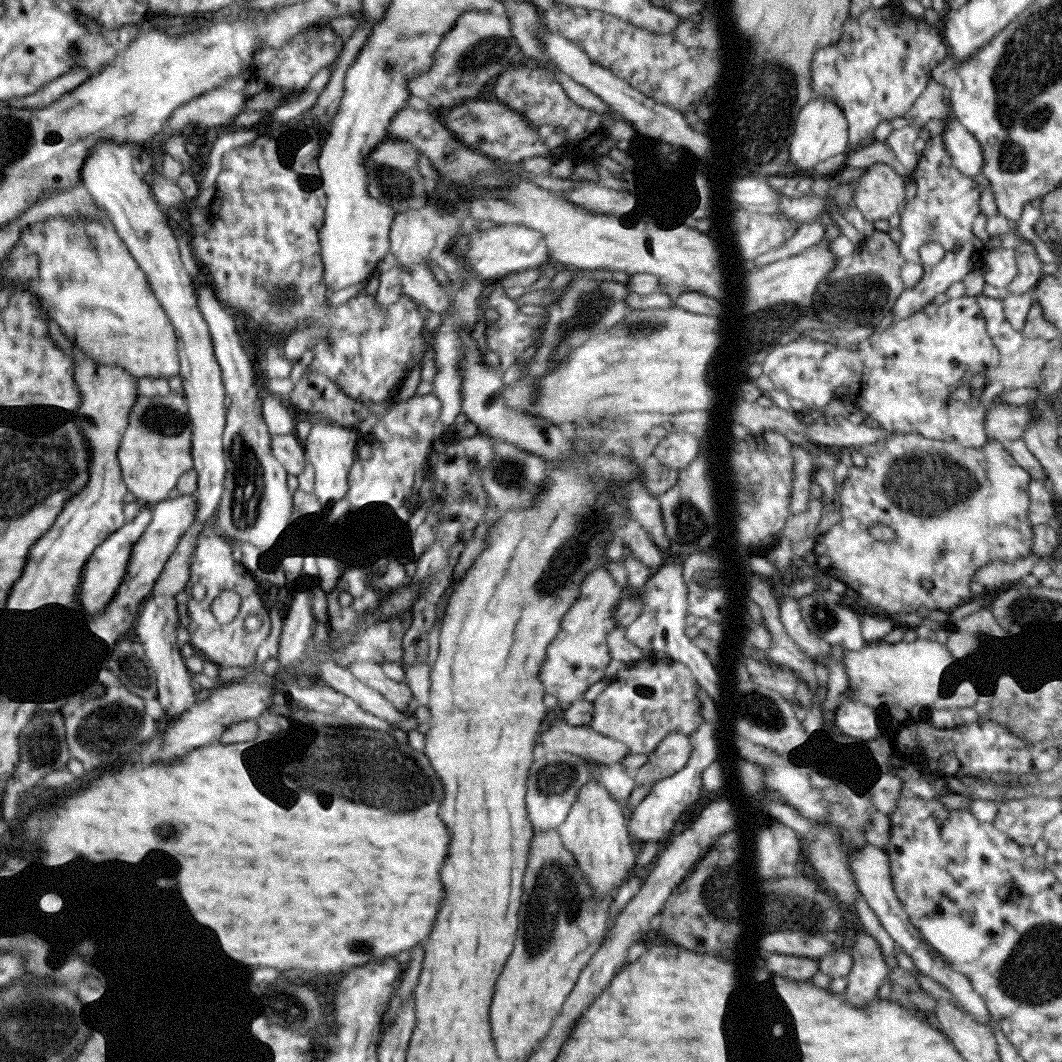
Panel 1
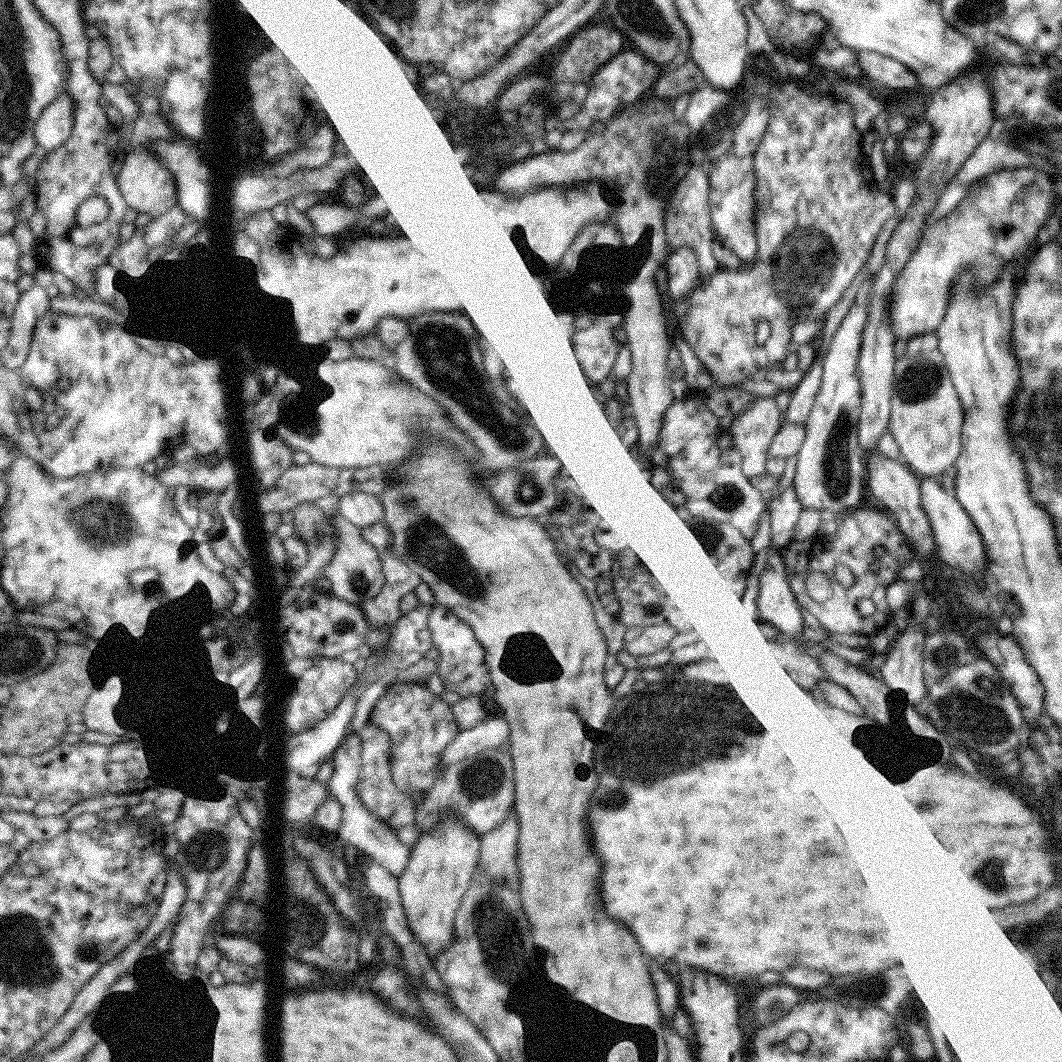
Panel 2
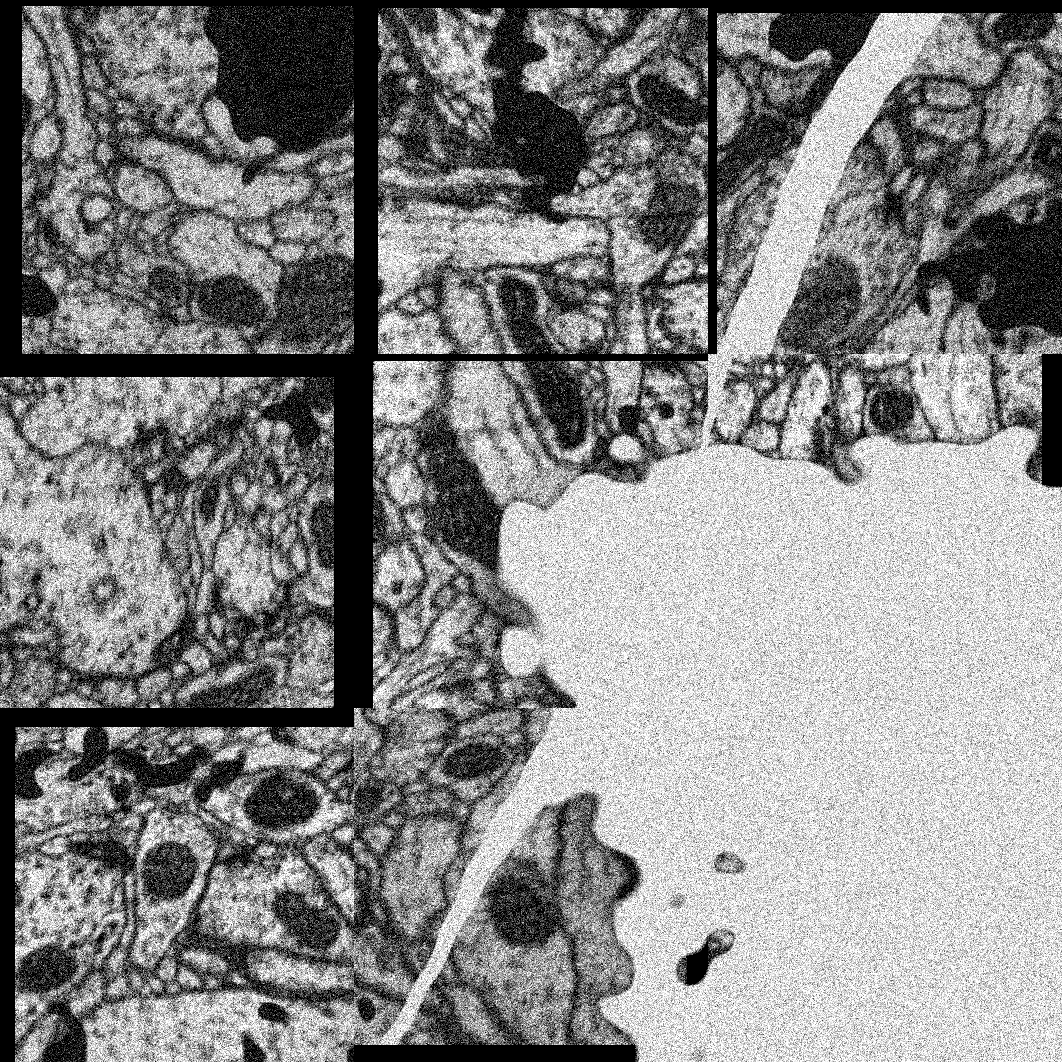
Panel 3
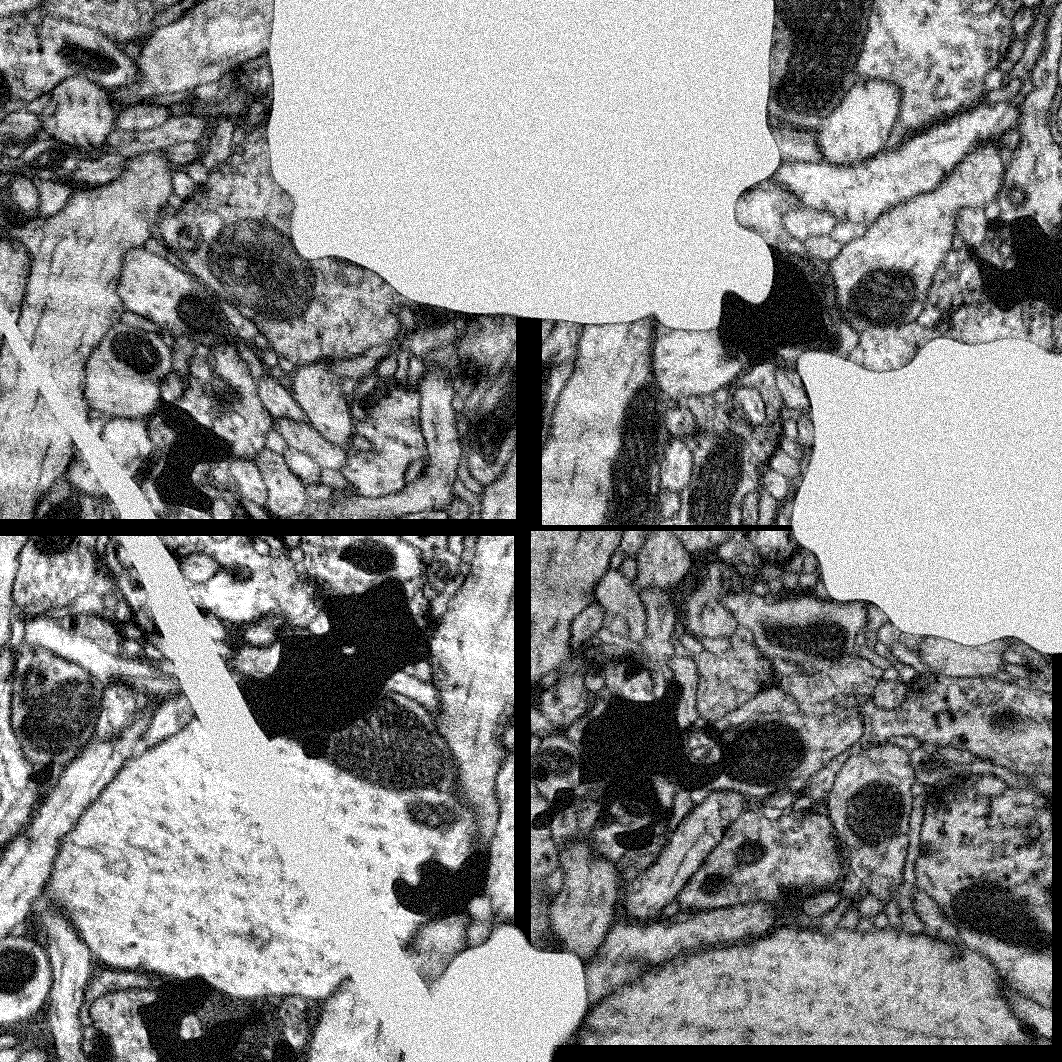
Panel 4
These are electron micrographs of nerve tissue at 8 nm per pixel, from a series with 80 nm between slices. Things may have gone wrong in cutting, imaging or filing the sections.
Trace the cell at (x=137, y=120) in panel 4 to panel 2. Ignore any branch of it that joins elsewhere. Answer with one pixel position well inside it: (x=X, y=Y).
(x=881, y=69)

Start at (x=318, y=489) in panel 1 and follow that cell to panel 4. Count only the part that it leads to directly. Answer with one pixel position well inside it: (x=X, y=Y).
(x=317, y=392)

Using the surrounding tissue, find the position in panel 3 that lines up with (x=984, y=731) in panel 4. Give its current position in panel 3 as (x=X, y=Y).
(x=64, y=803)

